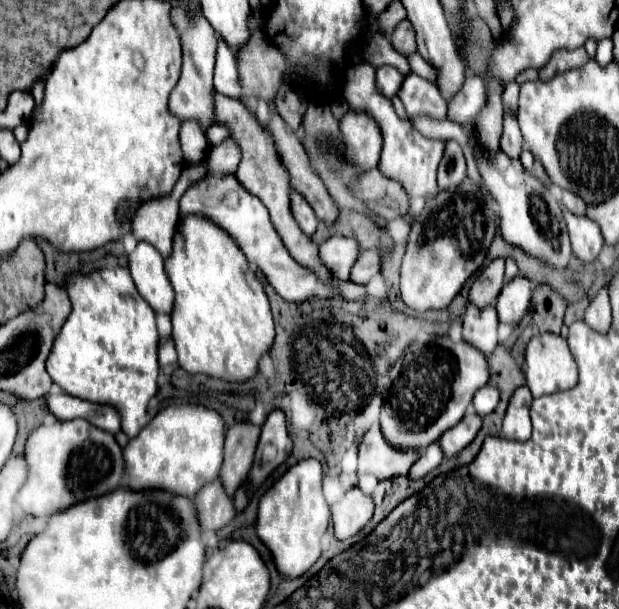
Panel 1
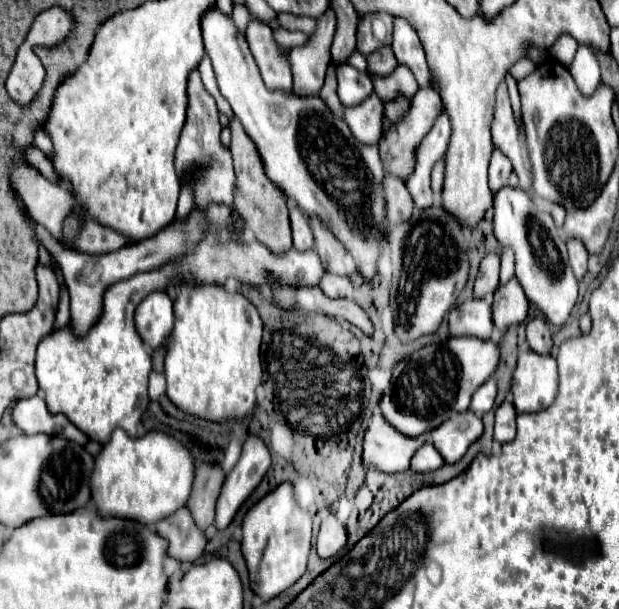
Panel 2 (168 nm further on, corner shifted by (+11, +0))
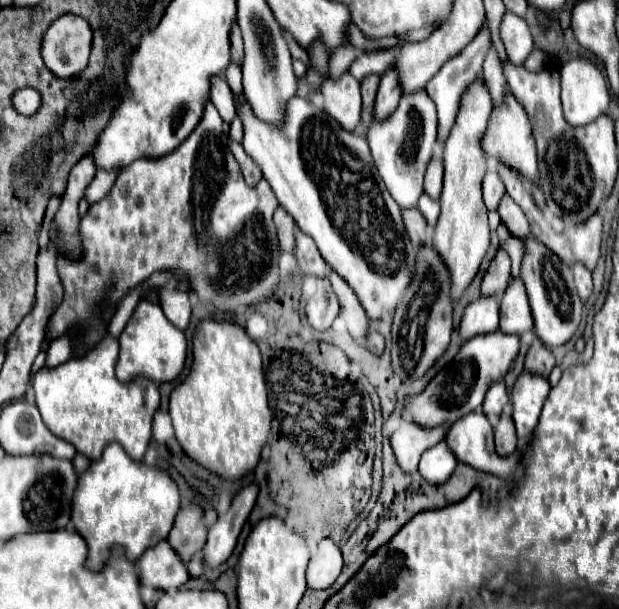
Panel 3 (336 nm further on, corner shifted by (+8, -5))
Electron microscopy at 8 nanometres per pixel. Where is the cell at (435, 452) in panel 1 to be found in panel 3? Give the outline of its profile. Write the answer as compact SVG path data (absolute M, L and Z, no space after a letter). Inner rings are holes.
M442 441L440 445L428 449L428 453L424 453L424 457L420 459L420 475L434 485L440 485L444 481L448 481L448 477L452 475L454 467L456 467L456 457L454 453L446 447L446 443Z

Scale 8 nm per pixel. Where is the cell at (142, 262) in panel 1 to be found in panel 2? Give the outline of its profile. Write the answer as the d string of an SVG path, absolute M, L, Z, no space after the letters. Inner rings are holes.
M157 294L147 296L141 300L135 312L135 330L141 336L143 344L149 346L151 350L163 348L167 338L173 332L173 302L169 300L167 294Z

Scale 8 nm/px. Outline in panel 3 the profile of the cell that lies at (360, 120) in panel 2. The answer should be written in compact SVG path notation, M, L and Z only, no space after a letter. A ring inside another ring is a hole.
M392 67L390 71L386 71L380 79L380 89L376 95L376 103L374 103L374 121L390 117L396 111L396 105L400 101L400 85L398 85L398 75L396 69Z

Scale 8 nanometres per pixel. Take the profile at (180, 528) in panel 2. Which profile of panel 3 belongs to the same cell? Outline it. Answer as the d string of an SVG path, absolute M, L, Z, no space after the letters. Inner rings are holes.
M162 539L152 549L146 549L138 559L138 573L142 585L152 585L164 591L174 591L190 579L188 565L180 559L176 549Z

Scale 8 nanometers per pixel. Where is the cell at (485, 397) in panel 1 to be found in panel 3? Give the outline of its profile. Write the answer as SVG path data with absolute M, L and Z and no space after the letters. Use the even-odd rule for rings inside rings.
M498 381L496 385L492 385L492 389L488 389L486 397L484 397L484 415L486 417L498 417L504 407L508 403L508 393L504 387L504 381Z

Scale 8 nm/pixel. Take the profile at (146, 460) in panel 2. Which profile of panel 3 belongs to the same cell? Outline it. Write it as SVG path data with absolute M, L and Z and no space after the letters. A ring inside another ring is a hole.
M110 443L102 457L94 461L78 481L76 495L72 499L72 523L80 531L80 535L88 541L88 565L92 569L102 569L108 557L108 549L112 545L122 545L126 549L128 559L138 559L148 547L156 545L158 541L166 539L172 525L174 517L180 509L180 489L178 483L172 479L172 475L160 467L148 467L144 461L132 461L128 453L124 453L124 447L120 443Z

